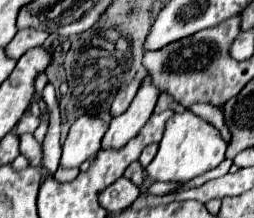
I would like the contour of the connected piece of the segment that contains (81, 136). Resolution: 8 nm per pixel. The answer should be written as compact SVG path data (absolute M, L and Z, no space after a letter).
M110 115L100 117L80 117L72 123L66 141L62 143L62 157L60 167L80 167L86 159L94 159L100 151L100 141L108 129Z

